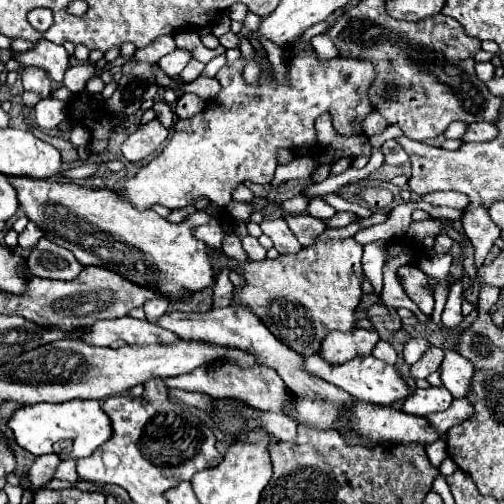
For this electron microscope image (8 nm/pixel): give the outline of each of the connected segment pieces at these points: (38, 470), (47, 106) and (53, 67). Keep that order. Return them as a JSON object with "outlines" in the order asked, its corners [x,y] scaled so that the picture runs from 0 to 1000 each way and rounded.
{"outlines":[[[[87,901],[75,905],[71,917],[60,929],[60,952],[63,952],[63,968],[75,972],[83,968],[95,952],[103,952],[103,940],[111,933],[111,925],[119,921],[119,909],[111,901]]],[[[87,194],[71,206],[67,222],[71,222],[71,246],[87,258],[99,258],[99,254],[111,254],[123,238],[131,238],[135,206],[127,198]]],[[[79,75],[63,99],[24,103],[24,111],[44,131],[71,131],[71,135],[83,135],[87,143],[99,143],[99,155],[111,163],[123,163],[127,143],[135,135],[135,107],[131,107],[127,91],[115,91],[87,75]]]]}

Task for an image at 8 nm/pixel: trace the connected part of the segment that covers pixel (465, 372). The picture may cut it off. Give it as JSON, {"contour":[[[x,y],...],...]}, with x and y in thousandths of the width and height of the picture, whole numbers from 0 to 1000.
{"contour":[[[881,694],[877,762],[889,770],[897,790],[925,786],[937,742],[940,742],[940,726],[933,726],[925,710],[917,710],[905,694]]]}

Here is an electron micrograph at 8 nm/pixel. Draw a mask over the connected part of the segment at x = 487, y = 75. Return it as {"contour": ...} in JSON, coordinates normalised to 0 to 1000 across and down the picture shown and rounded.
{"contour":[[[948,123],[944,127],[944,151],[956,159],[956,163],[968,163],[980,155],[980,131],[972,123]]]}

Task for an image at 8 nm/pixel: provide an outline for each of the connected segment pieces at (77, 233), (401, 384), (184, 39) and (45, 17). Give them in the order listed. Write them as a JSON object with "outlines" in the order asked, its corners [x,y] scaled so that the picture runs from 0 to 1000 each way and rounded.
{"outlines":[[[[20,349],[20,365],[32,373],[40,413],[56,437],[63,437],[91,468],[52,512],[63,548],[139,556],[155,548],[163,528],[198,528],[282,567],[302,560],[298,567],[345,595],[361,595],[425,560],[425,532],[409,512],[413,488],[401,476],[389,476],[377,456],[381,448],[417,437],[401,417],[377,425],[377,433],[357,444],[337,444],[302,417],[258,409],[230,377],[183,377],[151,361],[67,357],[48,349]]],[[[619,702],[619,706],[603,710],[603,730],[619,746],[631,746],[631,750],[639,750],[639,754],[647,754],[647,758],[679,770],[679,774],[687,774],[690,782],[698,782],[714,798],[770,806],[770,802],[810,786],[810,762],[794,746],[790,730],[762,722],[758,714],[750,714],[742,706],[710,706],[710,710],[698,710],[694,718],[683,718],[683,722],[655,722],[639,706]]],[[[365,60],[365,63],[353,63],[345,67],[345,83],[353,95],[361,99],[373,99],[381,107],[381,115],[413,127],[425,111],[435,111],[448,103],[448,97],[435,89],[431,95],[417,99],[397,83],[397,71],[389,60]]],[[[73,16],[58,24],[54,38],[65,56],[71,56],[79,67],[99,56],[105,48],[105,28],[99,18]]]]}

